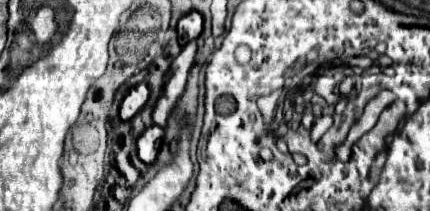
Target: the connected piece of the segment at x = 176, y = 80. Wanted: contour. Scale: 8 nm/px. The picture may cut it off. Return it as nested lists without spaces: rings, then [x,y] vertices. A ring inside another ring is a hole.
[[[194,40],[188,42],[188,46],[182,48],[180,56],[172,62],[172,66],[168,70],[162,96],[154,108],[154,114],[152,114],[154,124],[160,128],[166,128],[172,110],[176,108],[176,104],[180,102],[180,98],[186,90],[186,82],[188,82],[188,74],[190,74],[190,68],[194,64],[194,58],[196,58],[196,50],[198,50],[196,42]]]

